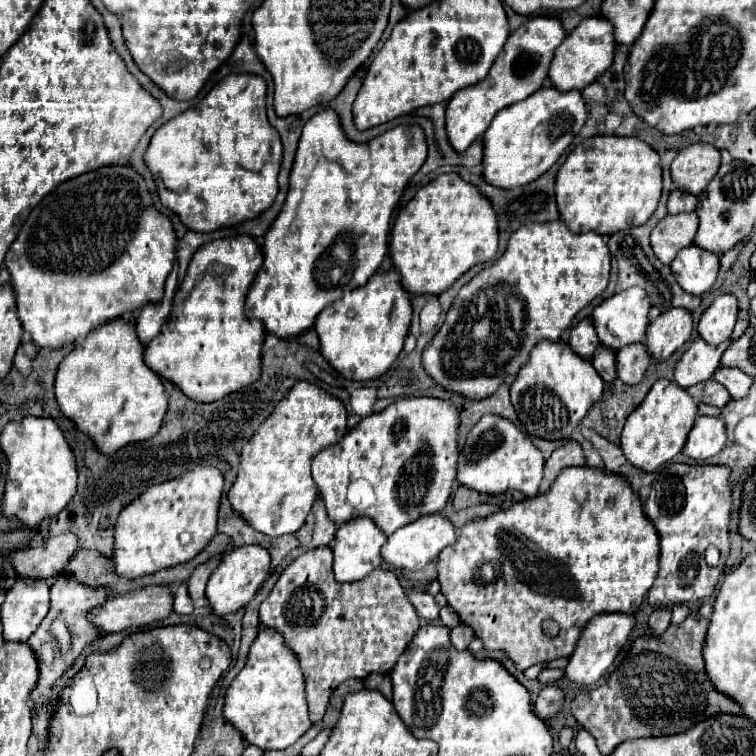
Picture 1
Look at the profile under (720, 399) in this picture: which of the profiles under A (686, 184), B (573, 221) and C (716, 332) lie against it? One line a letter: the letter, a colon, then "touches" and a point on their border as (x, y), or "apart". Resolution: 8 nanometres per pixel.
A: apart
B: apart
C: apart

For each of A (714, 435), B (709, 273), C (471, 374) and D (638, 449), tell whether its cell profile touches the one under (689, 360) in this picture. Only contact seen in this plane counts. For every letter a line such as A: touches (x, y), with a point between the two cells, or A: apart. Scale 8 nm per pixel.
A: apart
B: apart
C: apart
D: touches (679, 385)

